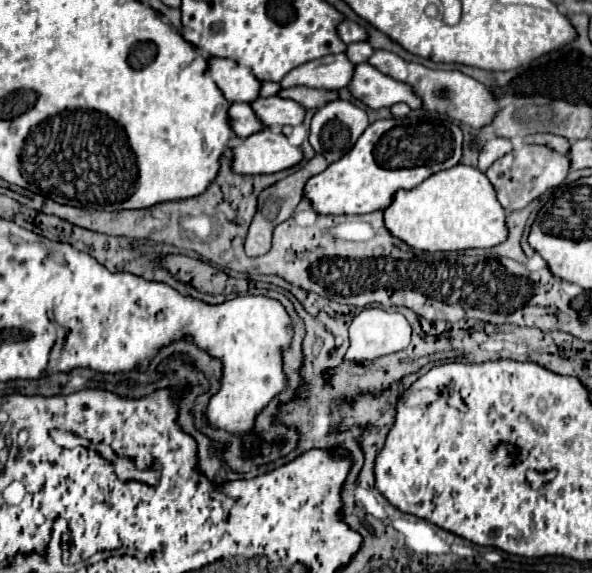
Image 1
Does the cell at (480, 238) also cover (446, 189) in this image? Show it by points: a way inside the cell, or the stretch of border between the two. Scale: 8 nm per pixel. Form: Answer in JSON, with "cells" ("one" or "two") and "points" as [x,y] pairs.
{"cells":"one","points":[[459,215]]}

